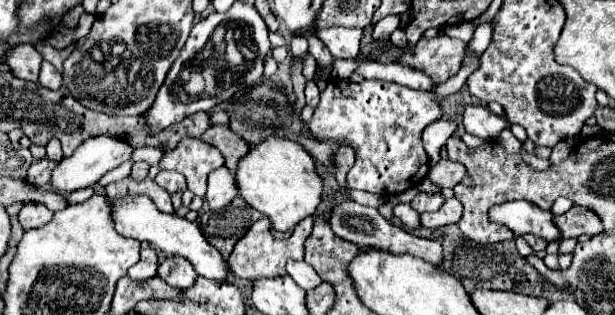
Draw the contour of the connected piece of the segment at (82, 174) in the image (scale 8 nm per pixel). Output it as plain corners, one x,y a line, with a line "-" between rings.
95,136
95,138
89,138
85,140
75,152
73,156
69,158
63,158
57,168
53,170
51,174
51,188
55,192
59,192
61,196
67,196
75,190
81,190
81,188
87,188
87,186
93,186
103,174
107,174
109,170
117,168
119,164
123,164
125,160
131,158
131,152
133,148
121,140
115,140
111,136

